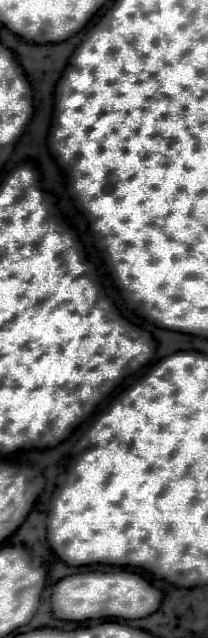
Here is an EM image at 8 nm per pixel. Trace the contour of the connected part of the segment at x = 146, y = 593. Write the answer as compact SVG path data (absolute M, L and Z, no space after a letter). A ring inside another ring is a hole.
M87 572L73 574L59 580L53 588L51 608L53 616L65 622L83 622L99 618L123 618L139 620L153 614L161 604L161 592L149 584L143 576L135 572ZM79 578L79 580L77 580Z

